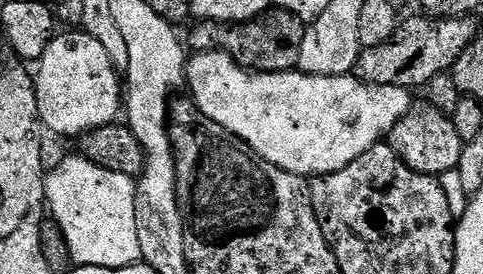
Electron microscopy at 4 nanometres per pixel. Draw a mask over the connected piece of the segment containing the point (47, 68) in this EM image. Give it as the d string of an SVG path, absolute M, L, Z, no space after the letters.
M71 29L66 32L56 34L53 42L49 45L49 49L45 49L45 53L37 61L37 67L39 72L34 72L33 78L35 81L35 92L37 93L37 109L39 110L39 121L43 124L44 128L48 132L51 131L55 135L75 135L74 137L82 137L87 134L88 131L97 129L98 127L104 127L110 123L116 122L121 115L121 75L120 72L115 70L115 62L109 57L109 53L105 53L105 49L101 46L101 41L97 41L97 37L88 35L86 31L82 29Z

